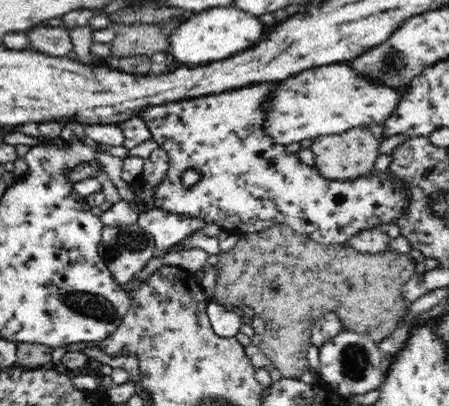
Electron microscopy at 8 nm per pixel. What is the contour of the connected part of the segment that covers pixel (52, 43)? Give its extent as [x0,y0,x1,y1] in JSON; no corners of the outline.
[28,26,73,57]

